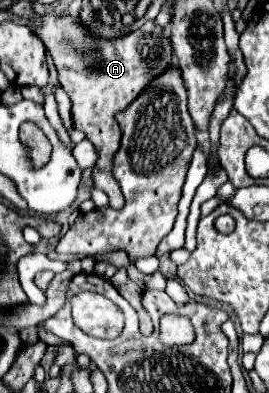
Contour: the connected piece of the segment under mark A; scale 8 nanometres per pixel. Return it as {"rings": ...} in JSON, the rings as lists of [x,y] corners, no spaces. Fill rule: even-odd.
{"rings":[[[44,16],[42,28],[32,30],[42,38],[50,56],[56,60],[54,64],[60,74],[58,78],[72,100],[74,128],[84,132],[86,140],[90,140],[96,148],[98,160],[92,168],[94,186],[108,194],[110,206],[118,208],[122,206],[124,198],[110,174],[110,158],[114,156],[114,150],[118,150],[120,140],[114,114],[126,108],[138,96],[138,90],[144,90],[146,84],[150,84],[154,74],[160,74],[160,70],[166,70],[166,66],[174,62],[170,42],[162,36],[162,28],[158,28],[154,22],[146,22],[140,30],[130,34],[130,38],[114,42],[114,46],[106,46],[106,40],[82,38],[82,30],[78,30],[76,18]]]}

